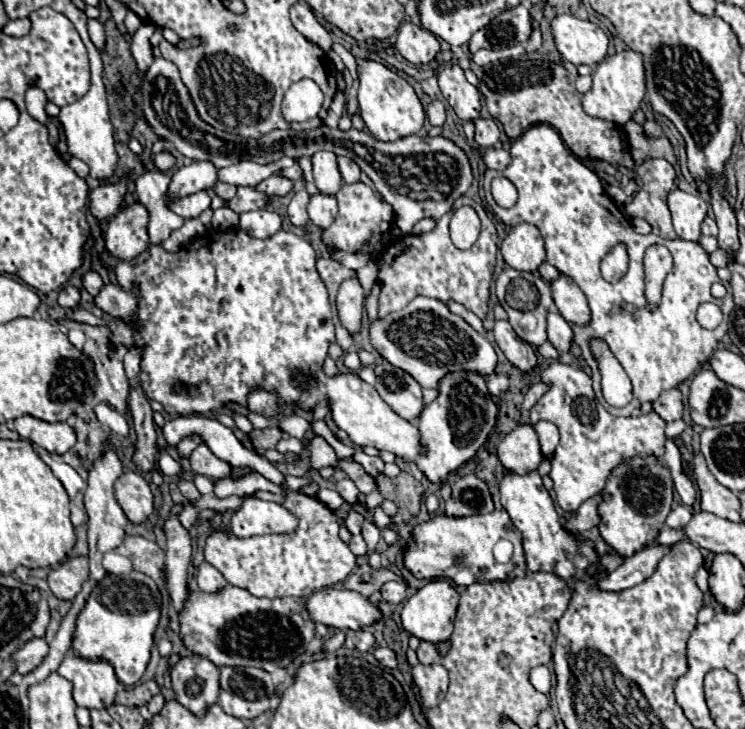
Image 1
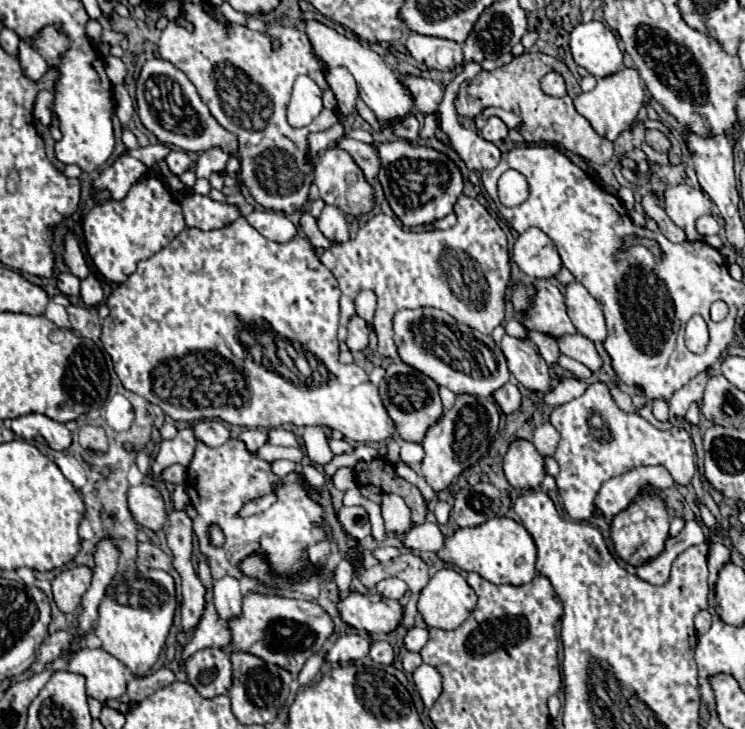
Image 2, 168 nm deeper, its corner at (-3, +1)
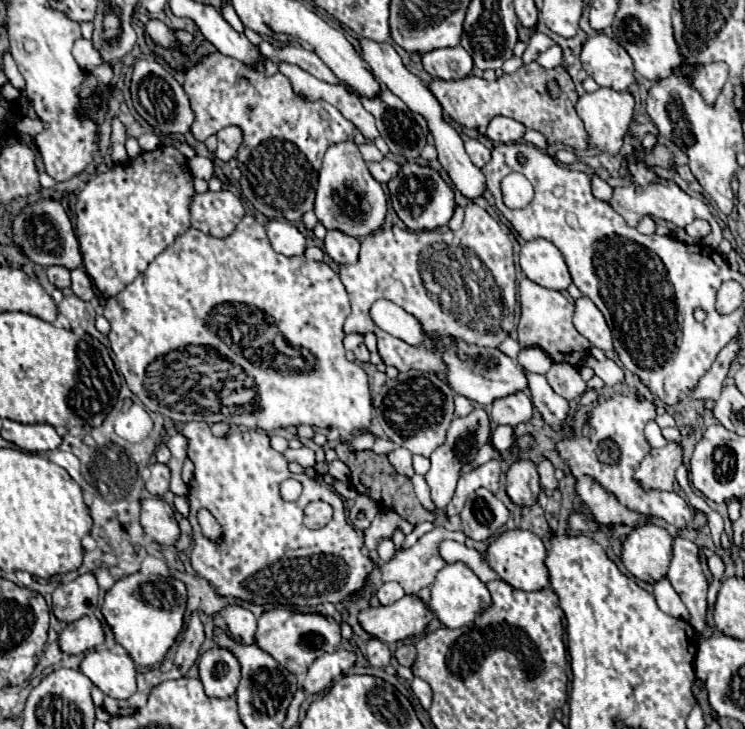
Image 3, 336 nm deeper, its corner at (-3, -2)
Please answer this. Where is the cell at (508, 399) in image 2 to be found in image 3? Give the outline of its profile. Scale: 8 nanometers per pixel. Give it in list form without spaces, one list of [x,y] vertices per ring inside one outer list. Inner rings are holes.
[[[517,392],[493,402],[491,420],[495,424],[517,426],[519,422],[527,422],[533,416],[533,402],[525,392]]]

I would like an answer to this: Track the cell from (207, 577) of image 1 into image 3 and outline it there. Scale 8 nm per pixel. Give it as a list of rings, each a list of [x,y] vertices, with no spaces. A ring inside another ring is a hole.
[[[227,606],[221,612],[223,620],[227,622],[235,642],[239,644],[255,644],[255,630],[257,630],[257,618],[243,606]]]

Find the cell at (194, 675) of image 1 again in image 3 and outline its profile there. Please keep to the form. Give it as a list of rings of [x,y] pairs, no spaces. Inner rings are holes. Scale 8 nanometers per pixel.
[[[227,648],[207,650],[199,660],[199,678],[205,692],[215,698],[235,696],[241,680],[241,664]]]

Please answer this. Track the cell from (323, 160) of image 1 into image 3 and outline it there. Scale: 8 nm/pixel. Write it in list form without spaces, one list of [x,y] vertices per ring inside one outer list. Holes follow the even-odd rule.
[[[355,142],[331,144],[323,156],[323,168],[319,172],[319,186],[315,198],[315,216],[325,230],[339,230],[347,236],[363,238],[381,228],[387,216],[387,196],[381,184],[369,174]]]

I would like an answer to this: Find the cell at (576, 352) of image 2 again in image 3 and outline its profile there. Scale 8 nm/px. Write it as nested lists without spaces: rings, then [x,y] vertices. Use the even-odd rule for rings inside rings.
[[[587,356],[583,360],[583,366],[591,366],[595,370],[595,374],[607,384],[607,386],[615,386],[615,384],[621,384],[623,382],[623,368],[617,366],[613,360],[595,360],[593,356]]]

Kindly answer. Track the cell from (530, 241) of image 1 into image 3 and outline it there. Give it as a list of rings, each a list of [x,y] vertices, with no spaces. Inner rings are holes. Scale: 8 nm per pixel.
[[[543,238],[531,240],[521,248],[519,264],[525,276],[539,286],[551,290],[567,290],[567,286],[571,284],[571,274],[561,252],[557,250],[557,246]]]

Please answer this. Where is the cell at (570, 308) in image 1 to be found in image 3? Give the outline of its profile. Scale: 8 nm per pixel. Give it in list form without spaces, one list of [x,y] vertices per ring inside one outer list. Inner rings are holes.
[[[581,296],[579,300],[575,300],[573,324],[575,324],[577,332],[581,336],[585,336],[593,346],[601,348],[603,352],[613,350],[611,330],[609,330],[607,322],[605,322],[603,314],[599,312],[599,308],[587,296]]]

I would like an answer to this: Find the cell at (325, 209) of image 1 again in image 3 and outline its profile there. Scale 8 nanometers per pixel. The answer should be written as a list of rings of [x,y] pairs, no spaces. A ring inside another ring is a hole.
[[[331,230],[325,236],[325,252],[335,264],[355,264],[359,256],[359,240],[339,234],[339,230]]]

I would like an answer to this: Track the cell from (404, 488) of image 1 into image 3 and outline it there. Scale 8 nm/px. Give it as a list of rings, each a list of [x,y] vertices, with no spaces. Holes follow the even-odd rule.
[[[339,442],[335,446],[335,452],[339,456],[341,462],[345,462],[351,470],[351,484],[359,494],[371,496],[371,494],[387,494],[387,498],[383,498],[383,502],[377,502],[381,508],[385,510],[395,510],[397,514],[401,514],[407,522],[411,522],[413,526],[425,522],[425,520],[435,520],[435,512],[429,512],[421,506],[421,502],[417,500],[415,492],[413,492],[413,484],[407,476],[401,476],[395,472],[395,468],[389,464],[387,456],[379,456],[373,450],[363,450],[363,452],[351,452],[347,444]]]

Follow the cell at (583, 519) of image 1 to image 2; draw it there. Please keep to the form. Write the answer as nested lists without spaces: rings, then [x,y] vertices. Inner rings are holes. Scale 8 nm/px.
[[[665,467],[631,469],[629,473],[613,477],[607,483],[603,483],[603,487],[599,489],[599,493],[593,501],[597,515],[611,521],[619,511],[623,511],[623,507],[627,507],[627,503],[635,495],[639,495],[639,491],[645,485],[653,485],[655,489],[667,489],[667,487],[675,485],[675,481]]]

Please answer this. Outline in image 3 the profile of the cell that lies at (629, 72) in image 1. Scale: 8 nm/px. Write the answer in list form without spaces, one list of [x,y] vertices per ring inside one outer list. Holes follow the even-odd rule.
[[[599,88],[593,94],[581,96],[577,102],[577,114],[585,124],[589,144],[593,144],[601,152],[607,152],[609,156],[615,156],[621,150],[623,136],[627,134],[629,124],[633,120],[633,108],[635,108],[635,100],[631,92],[615,92],[615,90]]]

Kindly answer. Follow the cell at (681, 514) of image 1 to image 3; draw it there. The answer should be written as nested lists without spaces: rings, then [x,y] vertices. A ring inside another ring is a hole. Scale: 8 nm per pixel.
[[[685,538],[673,540],[673,560],[667,572],[667,580],[673,590],[685,602],[690,619],[689,623],[698,634],[706,628],[707,588],[709,578],[699,562],[699,546]]]

